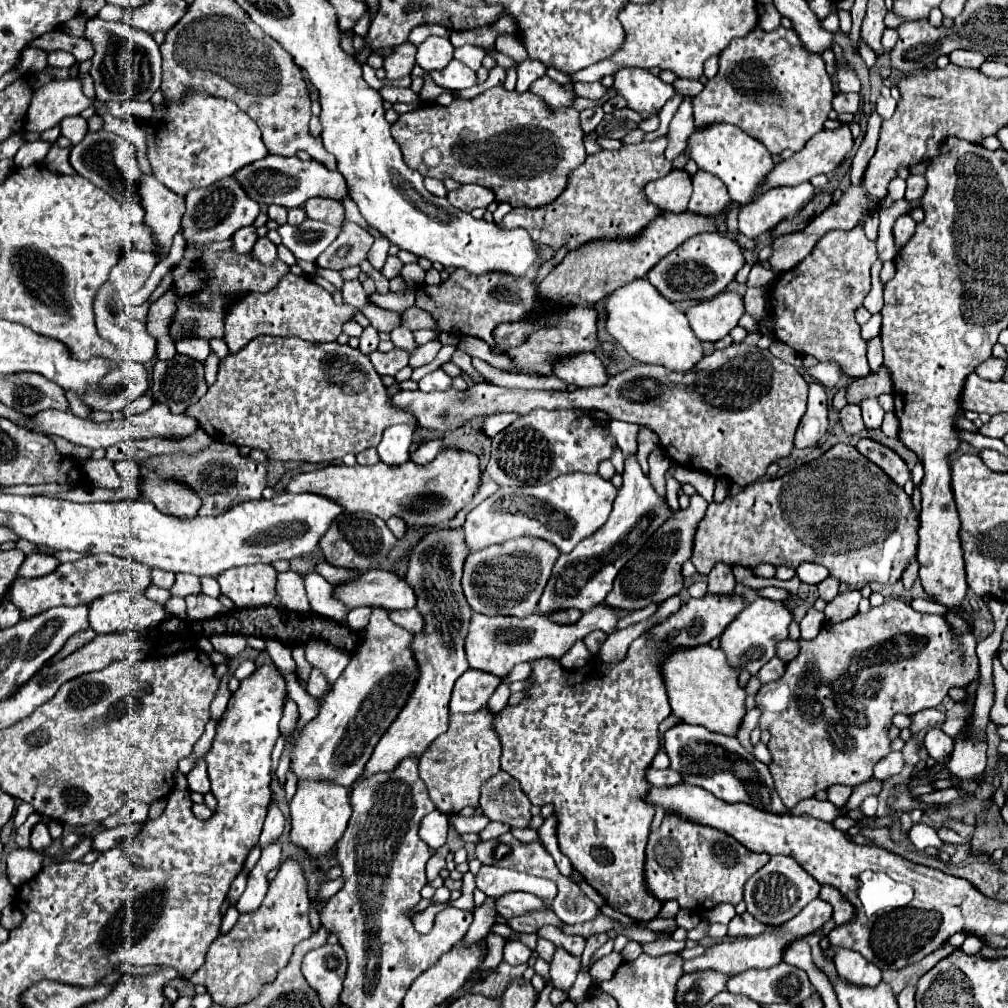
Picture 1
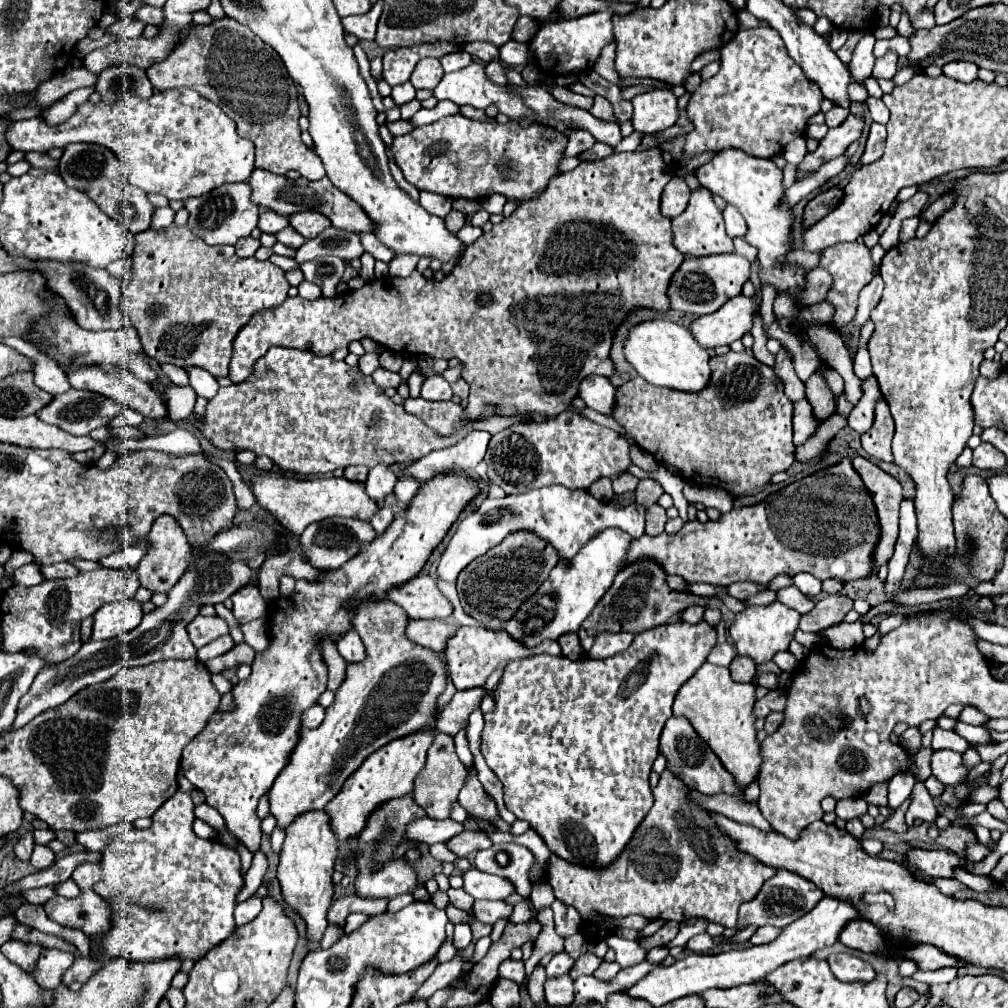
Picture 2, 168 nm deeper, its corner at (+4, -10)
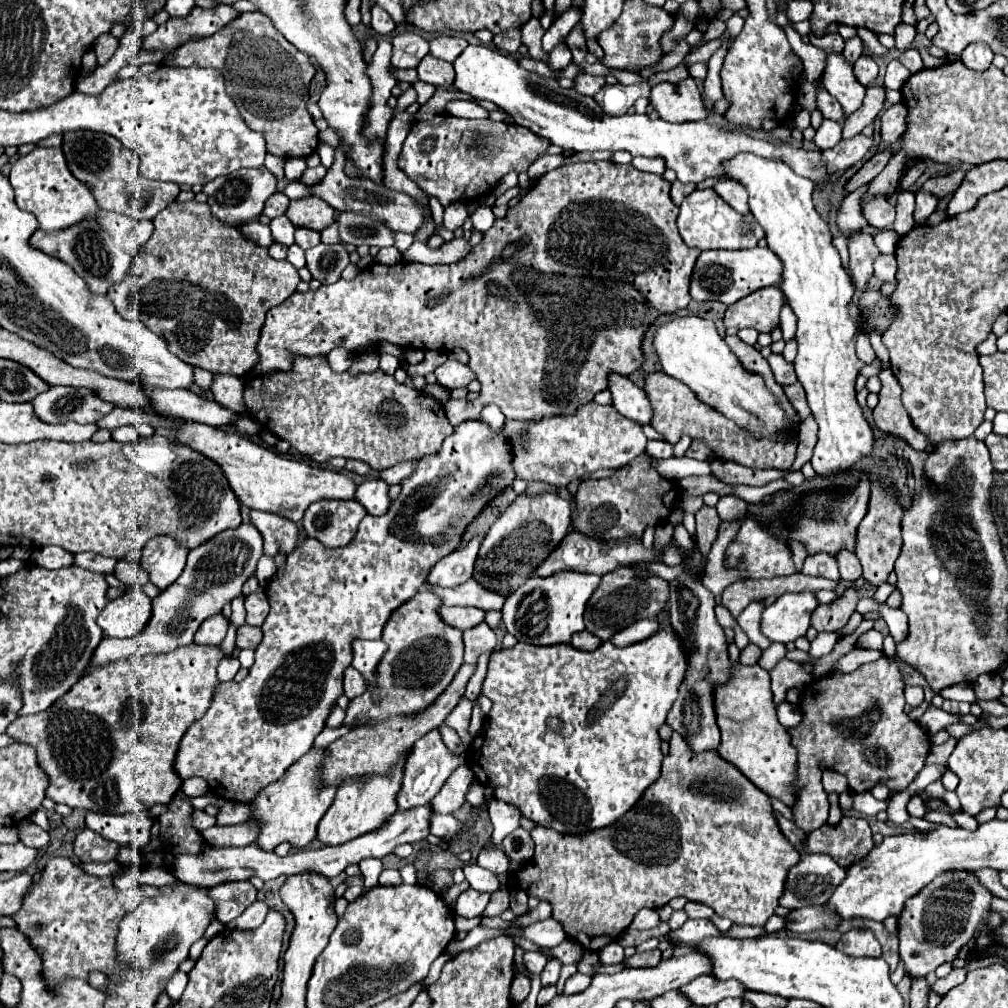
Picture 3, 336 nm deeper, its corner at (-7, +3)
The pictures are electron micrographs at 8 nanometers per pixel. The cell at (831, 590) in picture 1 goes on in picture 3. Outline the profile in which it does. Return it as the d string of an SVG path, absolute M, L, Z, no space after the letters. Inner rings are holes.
M841 549L837 553L837 561L839 561L839 571L841 571L841 579L843 581L857 581L861 577L861 567L859 567L859 559L855 555L855 551L851 549Z

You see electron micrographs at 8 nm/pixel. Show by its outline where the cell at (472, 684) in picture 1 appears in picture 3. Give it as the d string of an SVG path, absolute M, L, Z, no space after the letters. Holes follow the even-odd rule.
M461 699L459 701L459 705L447 715L447 719L445 719L445 725L447 727L451 727L451 729L455 729L457 733L459 733L459 737L463 739L463 743L465 743L465 747L469 747L471 745L471 735L467 733L467 729L469 729L469 719L471 719L471 701L469 699Z

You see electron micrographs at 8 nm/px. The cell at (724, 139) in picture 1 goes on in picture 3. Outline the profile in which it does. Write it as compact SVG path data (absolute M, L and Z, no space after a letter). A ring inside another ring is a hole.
M751 153L731 159L727 173L747 187L749 209L765 229L769 249L783 261L783 281L779 287L797 315L795 341L799 351L793 365L819 425L819 441L813 449L811 465L823 477L837 471L847 473L859 459L873 453L873 429L855 397L855 379L863 367L863 361L855 355L857 327L847 309L855 297L855 287L841 267L839 253L831 243L829 225L813 209L813 183L809 179L795 175L785 163Z

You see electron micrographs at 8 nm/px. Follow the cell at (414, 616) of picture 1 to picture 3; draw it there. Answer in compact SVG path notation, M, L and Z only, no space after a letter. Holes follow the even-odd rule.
M441 607L439 609L441 617L445 623L457 627L457 629L471 629L479 623L485 621L485 611L479 611L479 609L473 609L473 607Z

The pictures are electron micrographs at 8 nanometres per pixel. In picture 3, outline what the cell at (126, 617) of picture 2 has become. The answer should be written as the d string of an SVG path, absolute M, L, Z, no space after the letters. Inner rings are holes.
M127 591L105 605L97 625L105 637L137 637L151 619L151 599L139 591Z

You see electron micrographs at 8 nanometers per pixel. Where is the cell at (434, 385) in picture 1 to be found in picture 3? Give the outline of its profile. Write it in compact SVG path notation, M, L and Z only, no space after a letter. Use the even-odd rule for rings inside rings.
M449 359L441 367L437 367L435 375L439 379L439 385L443 385L447 389L467 387L475 379L475 373L469 369L469 365L463 365L463 363L453 361L453 359Z

